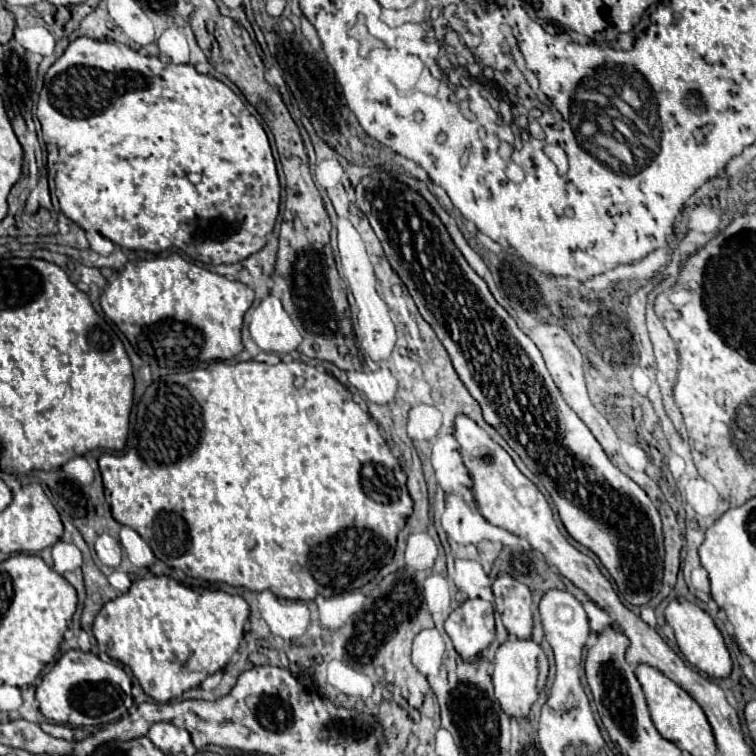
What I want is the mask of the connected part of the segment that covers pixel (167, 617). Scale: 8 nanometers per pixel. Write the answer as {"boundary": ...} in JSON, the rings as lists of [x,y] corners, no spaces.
{"boundary":[[[160,575],[138,579],[126,593],[108,601],[92,629],[98,649],[130,667],[146,695],[170,701],[226,667],[240,647],[248,613],[248,603],[240,595],[192,589]]]}

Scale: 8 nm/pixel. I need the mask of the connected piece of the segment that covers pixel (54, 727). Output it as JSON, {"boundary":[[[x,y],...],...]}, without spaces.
{"boundary":[[[42,723],[40,725],[42,731],[46,731],[52,737],[60,737],[60,739],[72,739],[74,737],[74,729],[62,723]]]}

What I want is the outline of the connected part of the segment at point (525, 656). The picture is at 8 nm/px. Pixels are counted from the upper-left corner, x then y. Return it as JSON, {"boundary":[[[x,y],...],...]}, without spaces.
{"boundary":[[[508,637],[506,643],[502,643],[496,651],[494,663],[492,663],[492,681],[494,681],[494,693],[502,705],[502,709],[510,717],[524,717],[528,715],[532,703],[538,697],[538,653],[540,653],[540,643],[534,639],[518,639],[518,637]]]}

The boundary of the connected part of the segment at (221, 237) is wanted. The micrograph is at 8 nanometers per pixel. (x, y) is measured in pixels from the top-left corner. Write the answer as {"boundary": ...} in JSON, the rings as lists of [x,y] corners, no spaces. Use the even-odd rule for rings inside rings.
{"boundary":[[[78,37],[76,41],[68,45],[64,55],[48,69],[46,79],[44,79],[44,89],[40,91],[36,115],[42,123],[42,139],[48,149],[46,151],[48,155],[47,179],[50,192],[58,197],[62,213],[70,221],[80,225],[84,231],[88,231],[86,237],[90,241],[92,251],[100,255],[110,255],[118,245],[122,249],[132,249],[132,251],[144,249],[150,253],[160,253],[170,247],[176,247],[194,261],[200,261],[206,265],[230,265],[230,263],[238,263],[246,259],[248,255],[260,251],[266,245],[268,235],[274,229],[274,223],[278,217],[278,205],[280,205],[280,181],[276,175],[276,163],[274,163],[270,141],[266,137],[264,127],[246,109],[242,99],[222,81],[198,73],[192,65],[162,63],[158,57],[142,55],[116,41],[96,41],[88,37]],[[190,173],[202,175],[198,185],[194,185],[188,179]]]}

